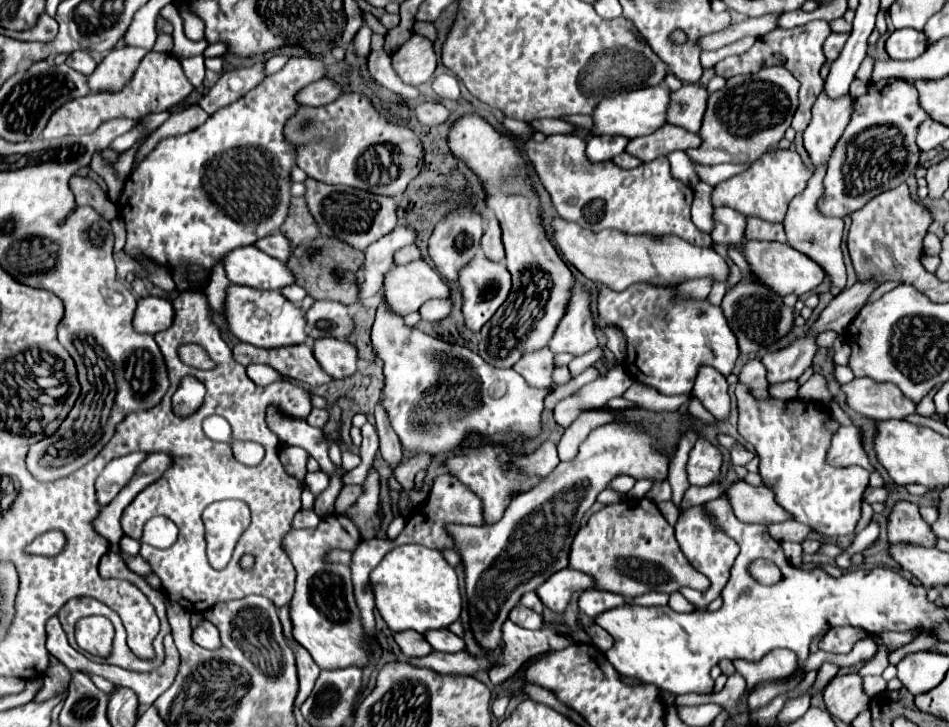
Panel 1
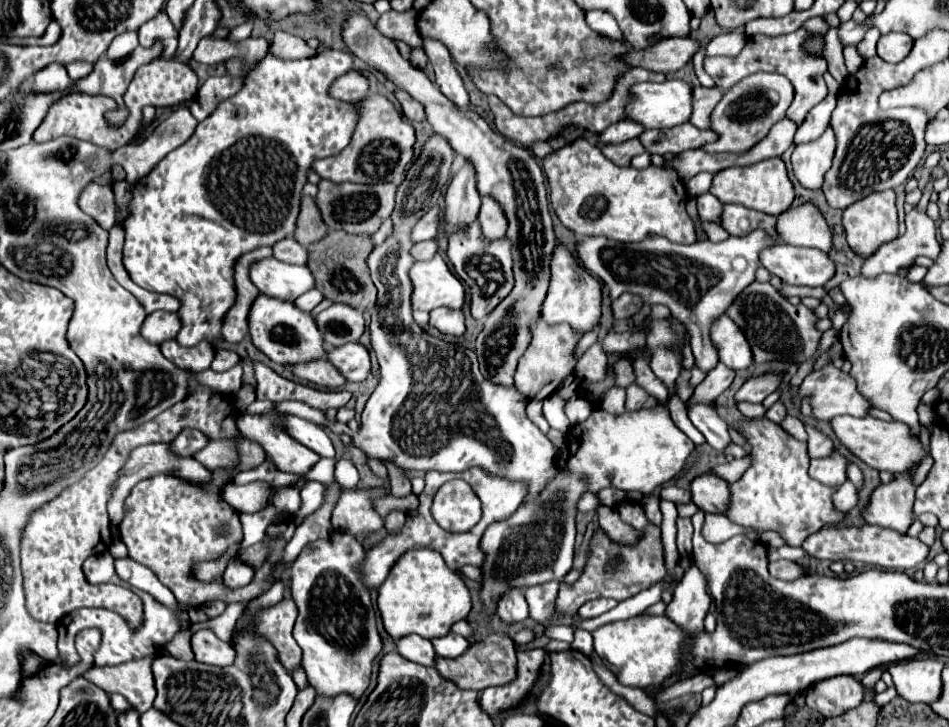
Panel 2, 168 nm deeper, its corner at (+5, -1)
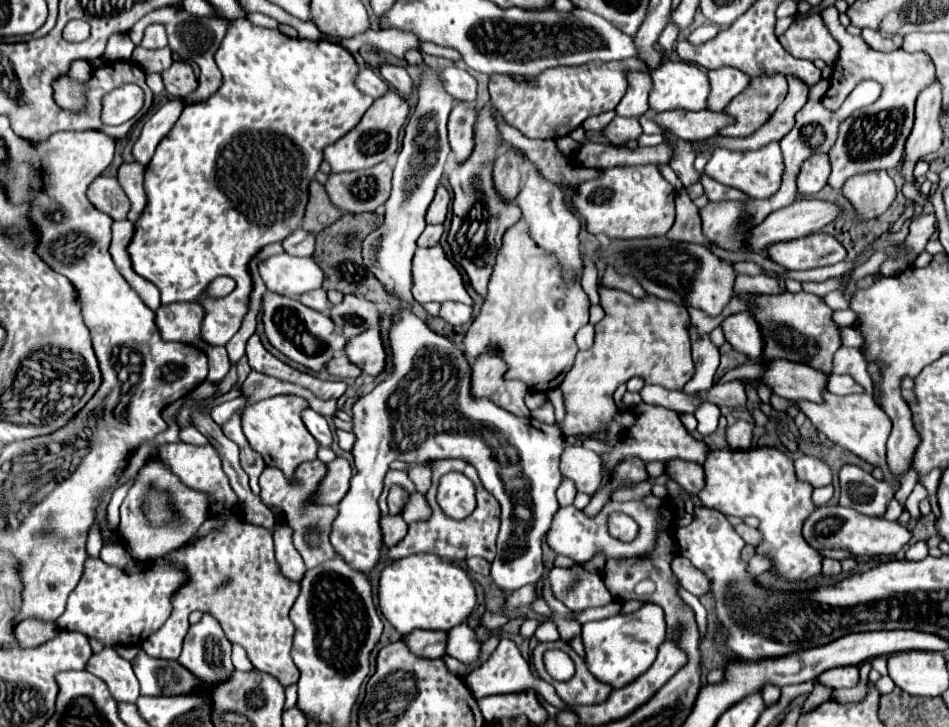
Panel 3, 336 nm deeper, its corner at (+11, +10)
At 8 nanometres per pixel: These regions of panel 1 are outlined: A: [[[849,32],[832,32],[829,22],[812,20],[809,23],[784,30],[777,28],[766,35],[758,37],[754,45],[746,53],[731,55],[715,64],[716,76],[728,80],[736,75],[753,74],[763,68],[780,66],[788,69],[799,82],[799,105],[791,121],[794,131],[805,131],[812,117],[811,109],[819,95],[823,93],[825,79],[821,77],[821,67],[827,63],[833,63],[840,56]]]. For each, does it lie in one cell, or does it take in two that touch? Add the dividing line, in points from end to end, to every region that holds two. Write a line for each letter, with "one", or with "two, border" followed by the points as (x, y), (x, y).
A: two, border (832, 32), (825, 39), (822, 46), (823, 54), (828, 62)

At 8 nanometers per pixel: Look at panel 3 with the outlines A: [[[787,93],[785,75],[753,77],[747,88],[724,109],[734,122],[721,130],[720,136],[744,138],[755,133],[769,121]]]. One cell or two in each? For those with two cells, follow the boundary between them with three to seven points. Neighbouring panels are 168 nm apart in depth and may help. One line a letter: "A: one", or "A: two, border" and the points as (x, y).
A: one

